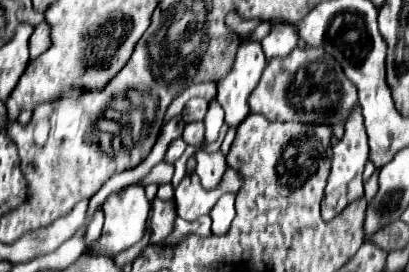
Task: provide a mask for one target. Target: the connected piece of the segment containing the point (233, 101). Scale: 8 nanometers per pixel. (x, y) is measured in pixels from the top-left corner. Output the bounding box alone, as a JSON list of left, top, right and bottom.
[217,42,267,126]

